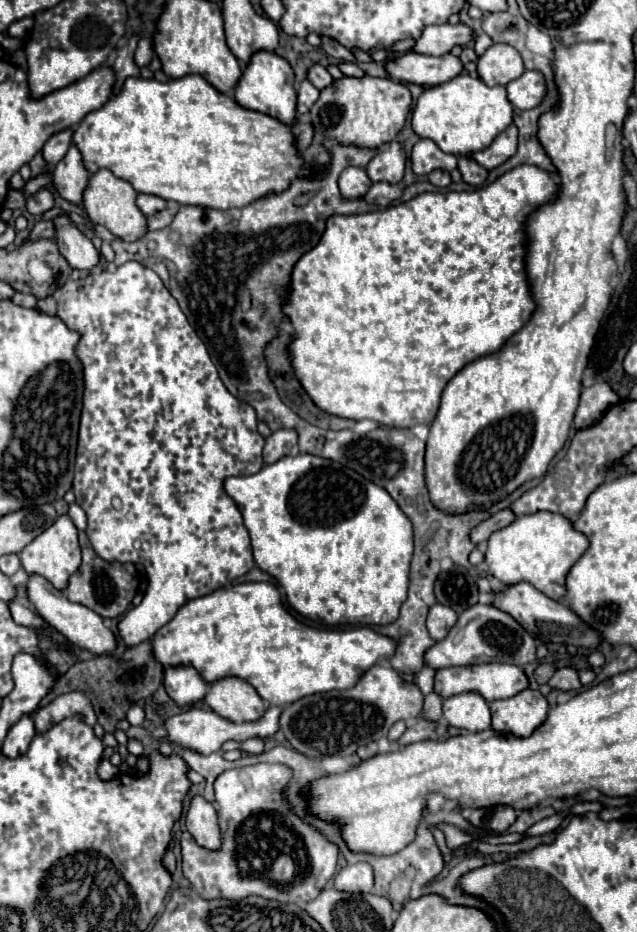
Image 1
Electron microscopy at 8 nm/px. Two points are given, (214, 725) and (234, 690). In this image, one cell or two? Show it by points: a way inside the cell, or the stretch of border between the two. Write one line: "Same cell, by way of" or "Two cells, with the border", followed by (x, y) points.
Two cells, with the border (204, 705), (206, 708), (216, 712), (216, 714), (237, 723), (258, 720), (269, 705)

